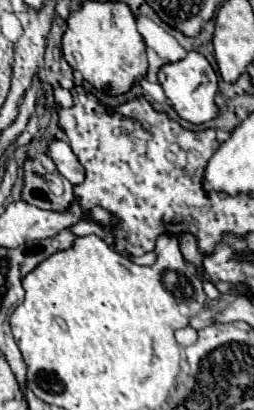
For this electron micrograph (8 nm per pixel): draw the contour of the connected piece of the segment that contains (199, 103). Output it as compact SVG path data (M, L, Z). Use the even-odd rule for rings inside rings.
M191 50L191 52L187 52L187 56L183 60L163 64L157 78L165 90L165 96L171 100L171 106L183 120L187 120L191 124L203 124L219 114L219 108L215 104L217 76L203 54Z

